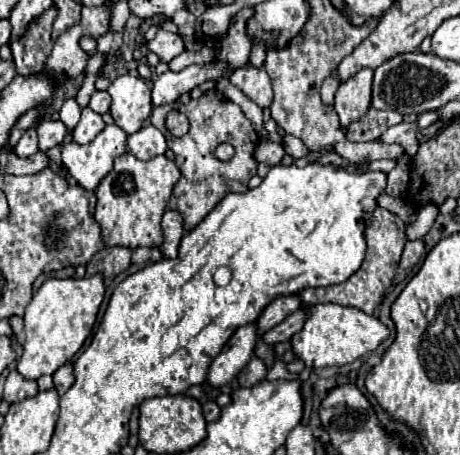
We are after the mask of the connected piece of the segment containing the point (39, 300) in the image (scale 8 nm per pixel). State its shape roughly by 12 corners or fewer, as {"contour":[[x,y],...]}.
{"contour":[[50,278],[24,314],[26,380],[54,374],[92,334],[104,282]]}

